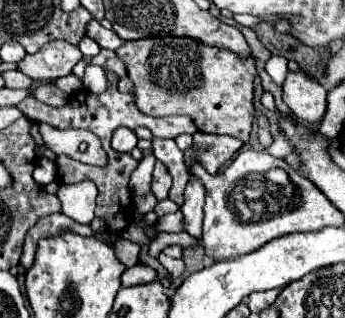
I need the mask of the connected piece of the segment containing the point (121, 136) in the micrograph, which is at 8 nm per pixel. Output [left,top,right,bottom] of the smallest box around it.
[111,130,137,152]

